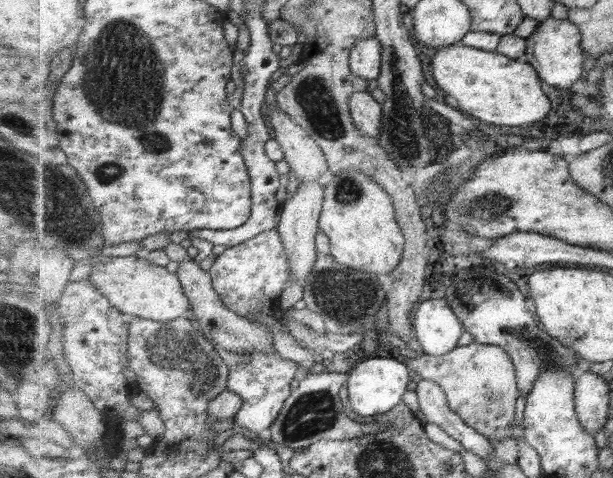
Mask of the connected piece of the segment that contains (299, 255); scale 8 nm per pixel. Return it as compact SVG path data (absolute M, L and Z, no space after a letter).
M318 180L300 183L292 197L284 202L283 215L277 228L283 238L284 246L288 250L292 279L297 280L302 287L306 286L310 272L314 270L314 264L316 264L316 258L318 258L316 236L321 230L319 220L324 206L324 195L326 195L326 185L318 183Z

